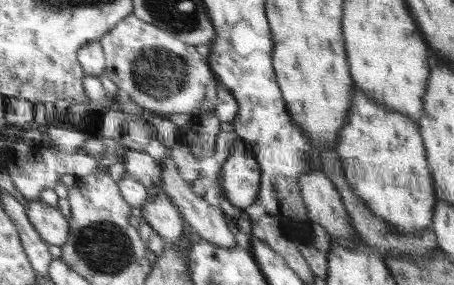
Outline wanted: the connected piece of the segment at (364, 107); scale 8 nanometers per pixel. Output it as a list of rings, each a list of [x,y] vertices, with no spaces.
[[[355,87],[353,105],[347,115],[347,125],[343,125],[343,129],[339,131],[336,144],[336,153],[340,158],[348,184],[364,201],[371,213],[379,216],[380,220],[385,221],[400,234],[417,236],[421,235],[427,227],[432,227],[434,205],[437,199],[417,122],[401,115],[401,113],[385,109],[385,105],[371,101],[367,95],[363,95]]]

